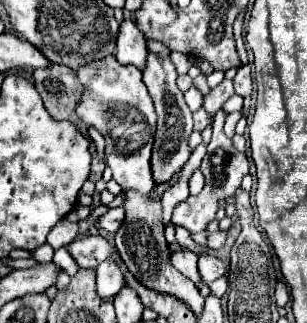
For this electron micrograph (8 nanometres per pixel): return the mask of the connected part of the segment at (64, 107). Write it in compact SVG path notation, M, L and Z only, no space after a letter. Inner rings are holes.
M50 63L46 69L34 69L32 77L46 111L56 121L72 121L86 135L88 127L82 121L78 121L74 113L74 107L84 91L82 85L76 81L76 73L70 67Z

